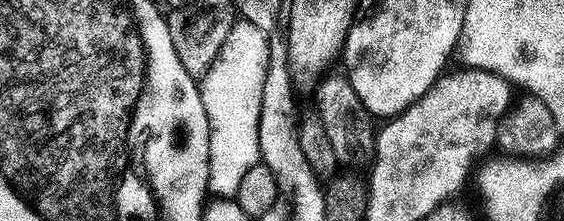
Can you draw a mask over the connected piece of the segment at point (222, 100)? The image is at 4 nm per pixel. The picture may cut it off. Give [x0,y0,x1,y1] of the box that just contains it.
[199,21,269,199]

